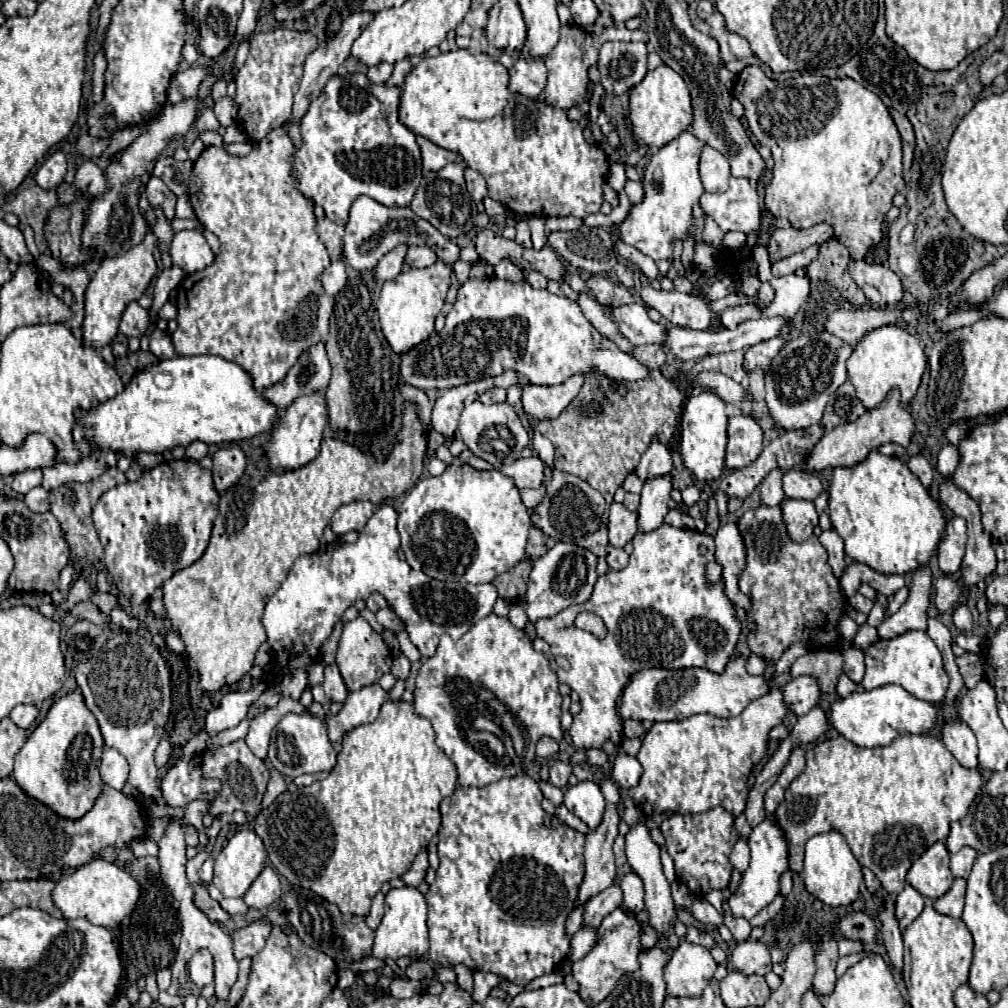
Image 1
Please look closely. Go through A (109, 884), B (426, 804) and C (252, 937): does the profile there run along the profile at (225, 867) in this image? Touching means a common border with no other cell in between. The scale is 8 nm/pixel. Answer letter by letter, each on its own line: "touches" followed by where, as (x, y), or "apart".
A: apart
B: touches (262, 843)
C: apart

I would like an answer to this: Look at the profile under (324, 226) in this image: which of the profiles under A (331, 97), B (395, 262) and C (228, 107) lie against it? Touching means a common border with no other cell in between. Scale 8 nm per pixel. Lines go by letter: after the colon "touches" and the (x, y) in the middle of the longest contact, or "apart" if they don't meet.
A: touches (333, 221)
B: apart
C: apart

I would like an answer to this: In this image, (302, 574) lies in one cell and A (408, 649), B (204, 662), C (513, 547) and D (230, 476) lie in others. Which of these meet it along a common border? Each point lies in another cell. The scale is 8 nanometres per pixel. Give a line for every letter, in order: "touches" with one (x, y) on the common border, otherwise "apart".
A: touches (413, 642)
B: touches (279, 587)
C: touches (443, 580)
D: apart

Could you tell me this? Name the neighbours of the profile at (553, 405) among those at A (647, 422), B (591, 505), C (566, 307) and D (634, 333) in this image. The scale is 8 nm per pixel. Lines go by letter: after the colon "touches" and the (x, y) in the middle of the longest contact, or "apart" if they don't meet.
A: touches (567, 405)
B: apart
C: touches (553, 384)
D: apart

